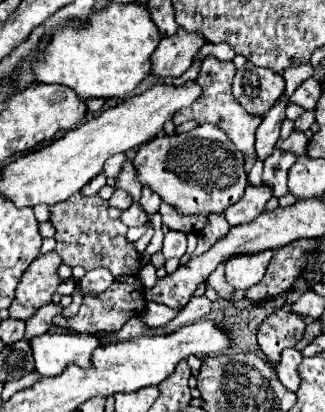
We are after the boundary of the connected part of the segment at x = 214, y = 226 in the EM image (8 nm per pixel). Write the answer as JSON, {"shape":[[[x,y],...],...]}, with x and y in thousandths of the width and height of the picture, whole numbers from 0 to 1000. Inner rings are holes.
{"shape":[[[646,519],[634,553],[609,568],[609,597],[603,597],[603,607],[591,612],[591,621],[615,621],[622,612],[646,607],[683,573],[695,573],[702,558],[708,558],[708,544],[695,539],[689,524],[677,524],[677,519]]]}

